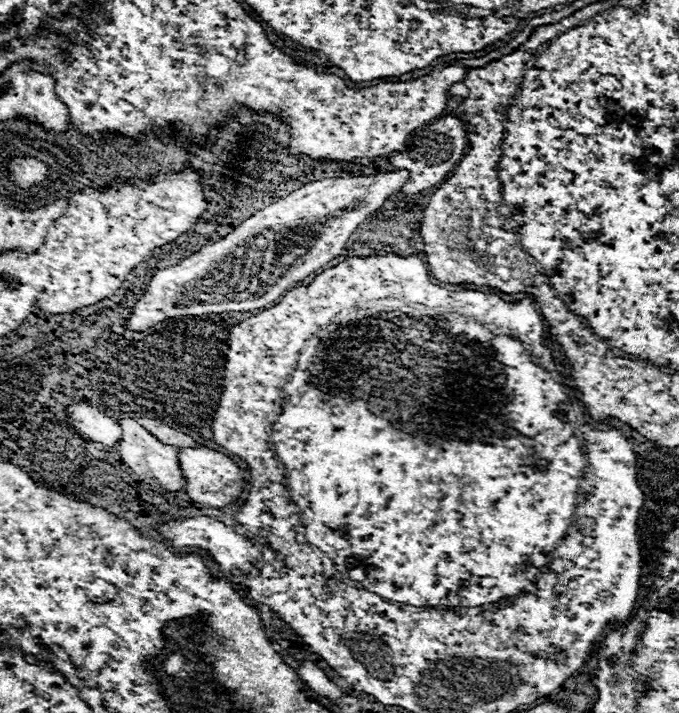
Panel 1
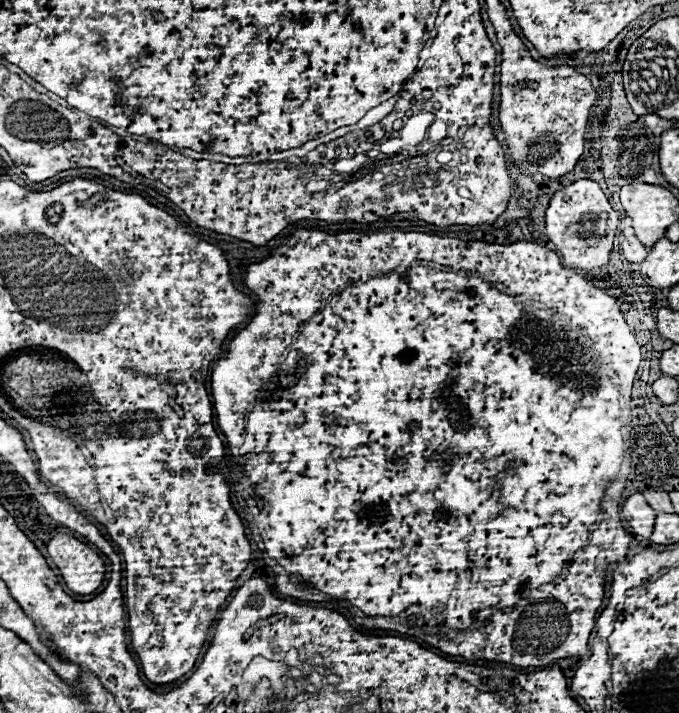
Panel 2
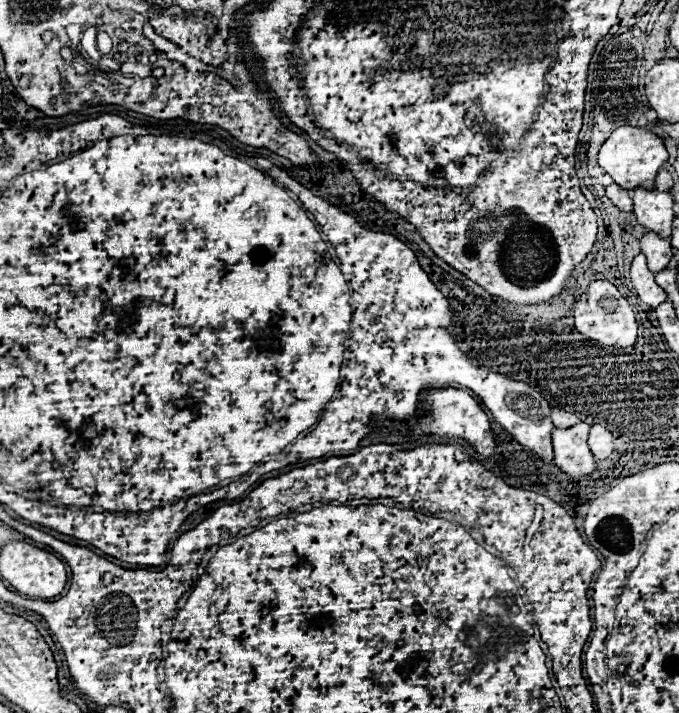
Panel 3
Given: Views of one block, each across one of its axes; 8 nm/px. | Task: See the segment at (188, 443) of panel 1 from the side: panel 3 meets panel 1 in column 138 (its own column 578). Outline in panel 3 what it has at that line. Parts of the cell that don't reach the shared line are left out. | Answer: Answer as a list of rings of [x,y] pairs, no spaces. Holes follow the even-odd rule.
[[[552,408],[552,422],[554,422],[554,428],[570,428],[570,426],[576,426],[580,422],[580,418],[576,414],[570,414],[570,412],[564,412],[560,408]]]

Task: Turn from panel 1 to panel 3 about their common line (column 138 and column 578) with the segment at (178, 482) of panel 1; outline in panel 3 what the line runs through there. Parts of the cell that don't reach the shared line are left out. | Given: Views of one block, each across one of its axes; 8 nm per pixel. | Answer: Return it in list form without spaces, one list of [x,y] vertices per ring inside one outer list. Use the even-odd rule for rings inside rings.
[[[580,422],[568,430],[554,428],[552,444],[554,444],[554,464],[568,476],[580,478],[590,476],[596,470],[598,460],[592,456],[586,438],[590,426]]]

